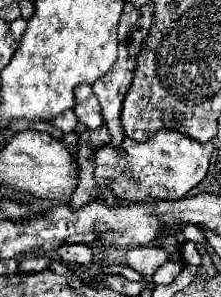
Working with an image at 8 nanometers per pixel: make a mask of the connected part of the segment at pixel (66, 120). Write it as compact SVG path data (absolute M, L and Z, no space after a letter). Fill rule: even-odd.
M66 111L66 113L58 115L58 119L54 119L52 123L54 123L58 129L62 129L64 135L66 135L66 133L72 133L72 131L76 129L76 125L78 125L74 111Z

